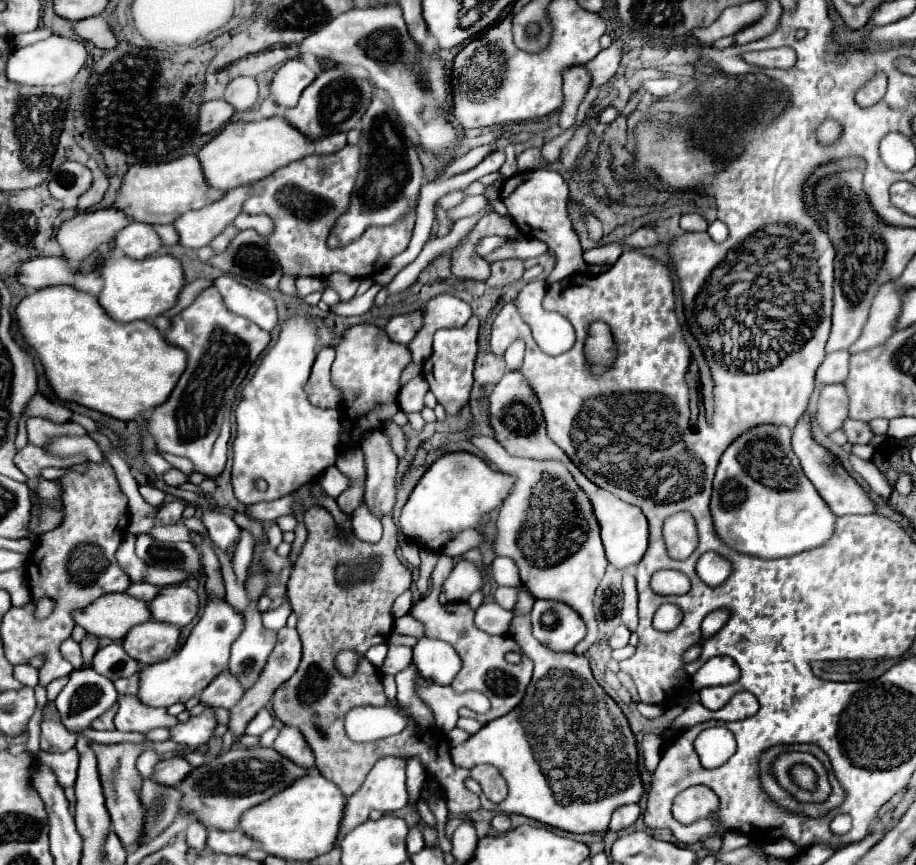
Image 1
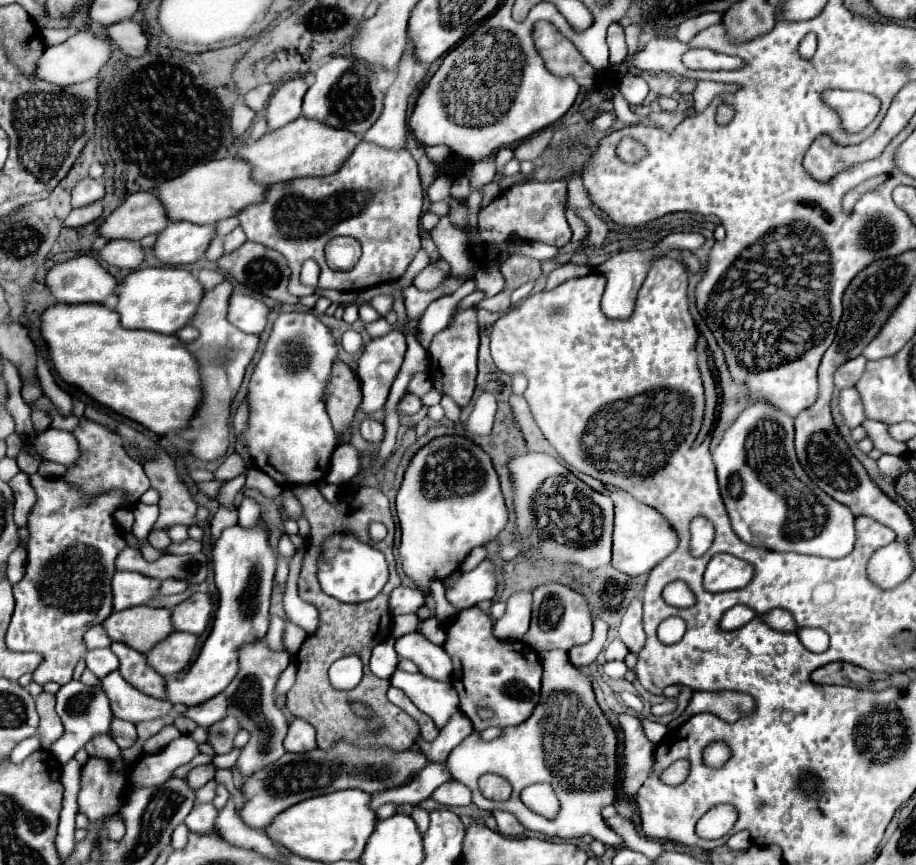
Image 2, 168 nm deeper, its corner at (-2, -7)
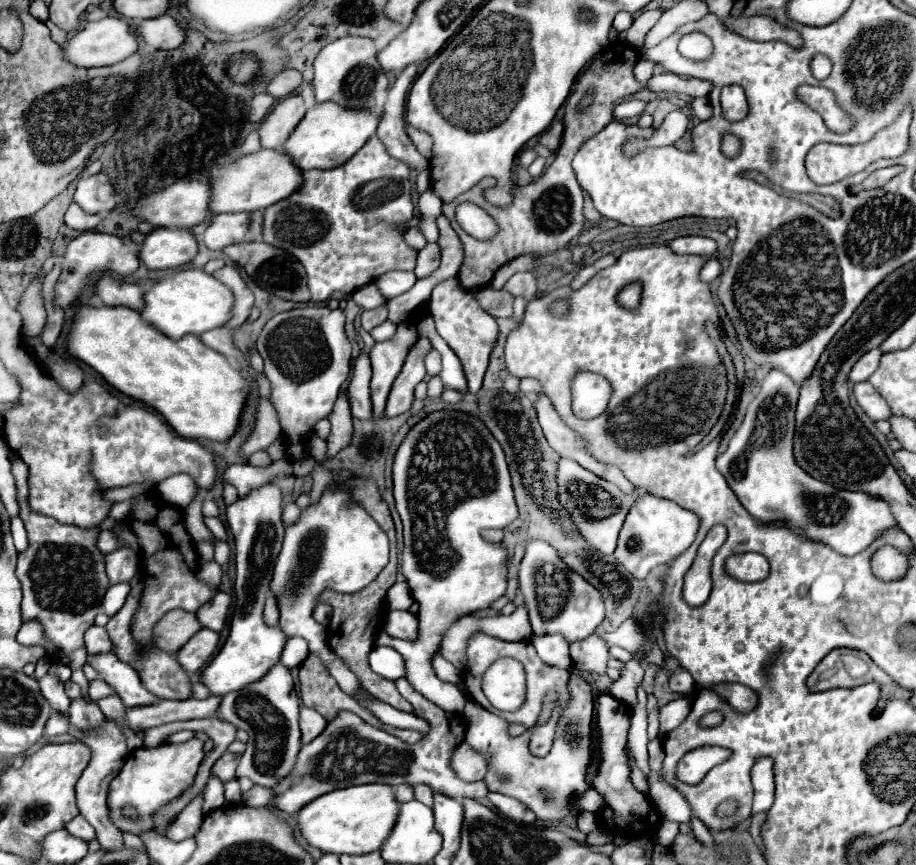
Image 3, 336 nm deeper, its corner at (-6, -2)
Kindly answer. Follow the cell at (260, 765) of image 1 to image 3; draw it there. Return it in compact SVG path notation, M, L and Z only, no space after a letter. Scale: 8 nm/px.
M398 679L396 689L412 705L414 715L430 723L430 731L426 737L422 737L414 745L408 745L398 737L364 723L352 711L338 711L338 715L332 721L328 721L326 729L312 743L302 745L296 769L274 789L272 799L274 807L286 813L298 813L304 805L308 805L310 801L314 801L324 793L360 783L388 783L388 785L428 783L434 791L448 793L448 797L456 799L486 797L488 793L486 781L474 781L474 783L462 781L450 767L450 759L456 747L464 741L464 729L466 729L464 717L460 713L448 713L440 709L424 695L420 695L406 679Z

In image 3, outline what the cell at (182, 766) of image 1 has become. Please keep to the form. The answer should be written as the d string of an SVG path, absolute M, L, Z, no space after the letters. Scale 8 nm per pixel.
M224 753L216 765L212 767L212 773L216 777L220 777L222 781L230 781L236 777L236 767L238 767L238 761L240 761L240 755L234 755L234 753Z

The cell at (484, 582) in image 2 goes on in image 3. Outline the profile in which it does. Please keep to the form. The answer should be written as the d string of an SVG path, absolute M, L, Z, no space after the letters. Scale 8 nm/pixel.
M440 409L440 411L434 411L434 413L428 413L426 417L422 417L404 437L404 441L400 443L398 451L396 451L396 457L394 457L394 465L392 465L392 481L394 481L394 499L396 499L396 511L404 523L404 551L402 551L402 575L406 577L406 583L410 587L410 593L414 597L414 601L420 605L418 609L418 637L414 641L400 641L396 637L388 637L386 632L378 633L376 637L376 645L388 645L392 649L396 649L404 661L406 661L406 679L414 685L416 691L420 691L424 697L430 697L432 703L436 703L444 711L452 713L462 713L464 711L464 705L466 705L466 699L462 695L462 691L458 689L457 684L452 684L444 681L440 681L432 669L432 659L434 655L438 653L440 649L440 643L442 643L442 637L446 635L446 631L450 629L450 625L454 625L456 619L464 617L464 615L470 615L470 613L476 613L476 611L482 611L482 609L488 609L498 597L502 597L506 593L506 561L508 561L508 553L504 549L504 545L500 543L490 543L482 537L482 531L484 529L502 529L502 527L508 527L516 517L518 517L518 507L514 503L514 493L512 493L512 485L510 485L510 473L508 473L508 465L506 465L506 459L504 459L504 451L500 449L500 443L492 437L492 433L488 431L488 427L474 415L470 413L462 413L462 411L454 411L454 409Z

